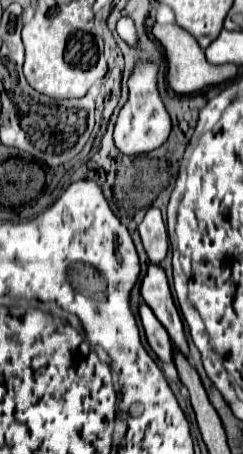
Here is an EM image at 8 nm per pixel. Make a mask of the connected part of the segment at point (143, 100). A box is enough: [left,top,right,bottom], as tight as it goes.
[114,59,172,155]

